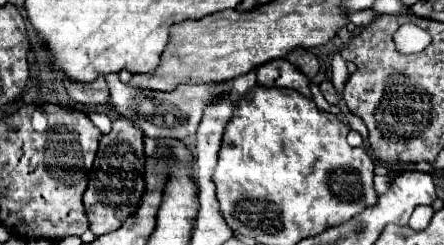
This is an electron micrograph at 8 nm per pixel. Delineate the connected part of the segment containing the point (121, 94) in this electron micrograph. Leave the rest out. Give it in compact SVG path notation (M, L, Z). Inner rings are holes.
M109 74L107 86L111 92L111 104L115 112L127 120L131 120L145 136L155 136L155 138L179 138L185 140L189 136L195 136L197 124L203 116L203 106L211 96L217 94L229 94L227 84L219 84L215 88L205 86L205 84L195 84L195 86L177 86L173 92L153 92L147 88L133 88L129 84L119 82L117 74Z

